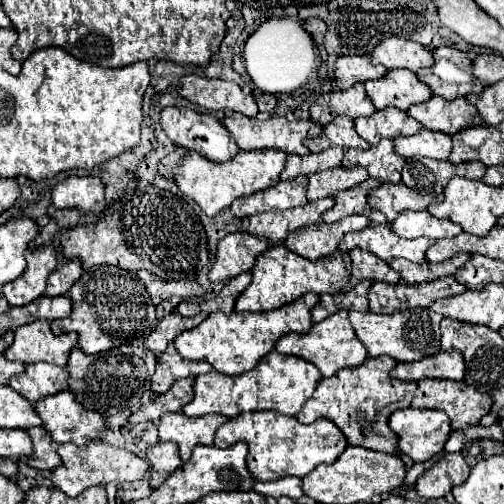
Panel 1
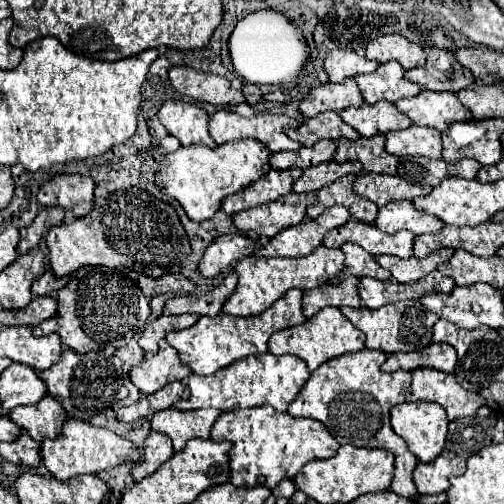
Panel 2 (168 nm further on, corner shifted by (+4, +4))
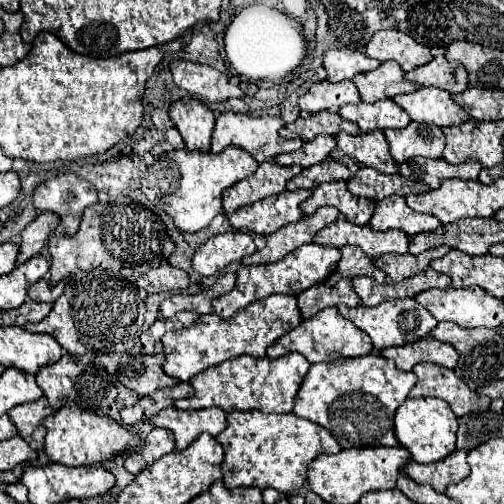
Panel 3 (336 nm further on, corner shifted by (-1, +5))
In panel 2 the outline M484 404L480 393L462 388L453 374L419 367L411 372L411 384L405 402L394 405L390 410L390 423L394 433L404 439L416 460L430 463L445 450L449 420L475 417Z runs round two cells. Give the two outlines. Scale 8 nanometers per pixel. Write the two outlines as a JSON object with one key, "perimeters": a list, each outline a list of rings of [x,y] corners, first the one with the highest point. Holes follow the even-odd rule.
{"perimeters":[[[[428,367],[411,372],[411,384],[405,402],[435,402],[444,407],[449,420],[475,417],[485,404],[480,393],[461,387],[453,374]]],[[[417,401],[394,405],[390,410],[390,423],[394,433],[404,439],[410,452],[421,463],[434,461],[436,457],[442,454],[442,450],[445,450],[449,419],[444,407],[438,403]]]]}

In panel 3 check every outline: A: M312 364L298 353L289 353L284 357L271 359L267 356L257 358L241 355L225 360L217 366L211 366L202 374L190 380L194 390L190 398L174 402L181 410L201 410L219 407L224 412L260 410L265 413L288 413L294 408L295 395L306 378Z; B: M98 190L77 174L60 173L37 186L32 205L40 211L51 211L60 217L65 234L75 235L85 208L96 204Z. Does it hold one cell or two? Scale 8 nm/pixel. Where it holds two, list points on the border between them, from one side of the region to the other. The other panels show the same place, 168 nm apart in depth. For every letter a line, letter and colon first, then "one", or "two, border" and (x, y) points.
A: one
B: one

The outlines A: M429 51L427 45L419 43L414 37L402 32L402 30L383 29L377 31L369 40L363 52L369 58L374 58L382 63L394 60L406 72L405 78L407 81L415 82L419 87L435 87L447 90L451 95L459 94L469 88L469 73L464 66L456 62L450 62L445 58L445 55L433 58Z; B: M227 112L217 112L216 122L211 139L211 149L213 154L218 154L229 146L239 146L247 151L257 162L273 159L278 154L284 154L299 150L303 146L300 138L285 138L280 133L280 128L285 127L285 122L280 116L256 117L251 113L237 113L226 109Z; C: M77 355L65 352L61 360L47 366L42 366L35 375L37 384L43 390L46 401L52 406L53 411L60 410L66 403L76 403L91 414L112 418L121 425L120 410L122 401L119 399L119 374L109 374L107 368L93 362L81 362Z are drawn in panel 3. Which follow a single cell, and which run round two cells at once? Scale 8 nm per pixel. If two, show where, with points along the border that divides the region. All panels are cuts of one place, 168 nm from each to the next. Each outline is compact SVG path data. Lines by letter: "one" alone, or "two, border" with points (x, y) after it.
A: two, border (433, 58), (419, 65), (406, 72)
B: one
C: one

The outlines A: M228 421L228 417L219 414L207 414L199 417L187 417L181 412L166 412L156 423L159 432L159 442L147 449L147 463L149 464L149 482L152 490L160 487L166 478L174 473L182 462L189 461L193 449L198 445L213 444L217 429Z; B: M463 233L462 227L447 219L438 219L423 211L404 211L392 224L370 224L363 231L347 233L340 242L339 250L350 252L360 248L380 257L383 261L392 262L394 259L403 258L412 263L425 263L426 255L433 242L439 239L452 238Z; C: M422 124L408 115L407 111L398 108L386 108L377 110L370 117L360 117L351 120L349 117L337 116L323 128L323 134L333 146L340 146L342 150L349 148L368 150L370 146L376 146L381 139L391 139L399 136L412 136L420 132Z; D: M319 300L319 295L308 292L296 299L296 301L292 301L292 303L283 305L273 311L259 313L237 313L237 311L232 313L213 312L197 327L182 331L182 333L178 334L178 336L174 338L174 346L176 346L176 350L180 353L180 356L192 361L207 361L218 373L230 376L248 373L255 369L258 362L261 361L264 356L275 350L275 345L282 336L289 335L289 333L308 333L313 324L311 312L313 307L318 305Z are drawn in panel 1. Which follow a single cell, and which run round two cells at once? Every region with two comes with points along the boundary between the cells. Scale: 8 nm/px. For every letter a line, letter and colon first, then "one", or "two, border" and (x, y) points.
A: two, border (159, 441), (172, 441), (178, 448), (178, 454), (182, 461)
B: two, border (389, 224), (394, 232), (404, 238), (428, 236), (433, 241)
C: two, border (353, 120), (355, 130), (371, 145)
D: one

